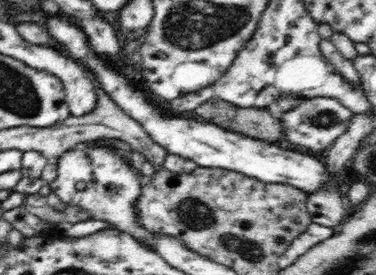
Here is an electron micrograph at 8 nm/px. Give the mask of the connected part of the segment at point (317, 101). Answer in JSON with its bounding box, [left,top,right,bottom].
[280,97,354,156]

